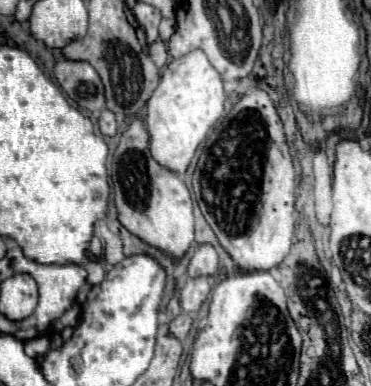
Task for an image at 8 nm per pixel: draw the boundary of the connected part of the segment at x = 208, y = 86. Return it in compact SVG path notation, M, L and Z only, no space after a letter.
M204 51L172 59L160 77L160 83L146 103L146 127L150 131L150 151L154 159L174 173L184 173L196 147L206 139L212 125L222 117L226 103L222 75L210 65Z

